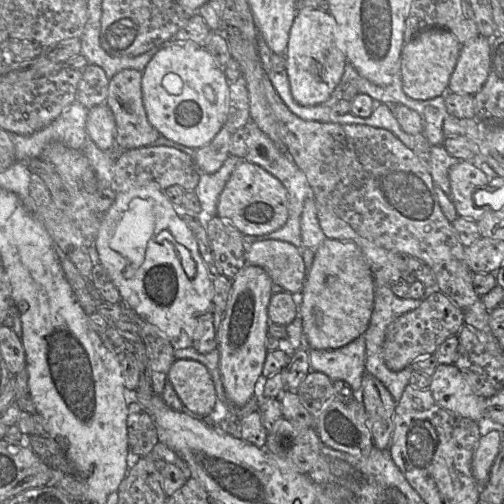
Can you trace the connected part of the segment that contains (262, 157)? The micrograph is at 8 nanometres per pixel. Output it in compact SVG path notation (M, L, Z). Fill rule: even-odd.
M250 119L250 121L245 124L245 127L250 134L250 147L245 160L259 165L276 177L286 188L289 203L289 216L283 227L263 236L244 236L245 246L248 247L251 243L259 240L275 239L289 242L301 249L303 248L303 244L301 240L300 220L305 200L313 198L310 184L303 171L296 165L292 158L286 152L282 152L253 120Z

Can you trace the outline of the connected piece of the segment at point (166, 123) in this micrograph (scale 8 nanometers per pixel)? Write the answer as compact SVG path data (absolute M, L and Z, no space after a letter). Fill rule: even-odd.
M193 41L165 42L153 55L142 73L143 104L149 123L165 138L178 144L197 149L208 144L224 126L228 115L229 82L212 55ZM169 73L177 74L183 82L181 93L170 94L162 85L162 80ZM210 85L216 95L214 102L204 95L204 87Z

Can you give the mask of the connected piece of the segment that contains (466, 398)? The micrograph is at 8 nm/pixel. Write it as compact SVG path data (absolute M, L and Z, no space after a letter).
M439 365L431 379L430 391L441 408L478 424L483 417L483 402L455 365Z

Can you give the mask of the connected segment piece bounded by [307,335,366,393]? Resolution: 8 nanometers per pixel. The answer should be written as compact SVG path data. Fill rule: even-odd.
M359 336L346 346L333 351L307 348L310 371L319 372L334 381L348 383L354 392L360 392L366 372L366 342Z

